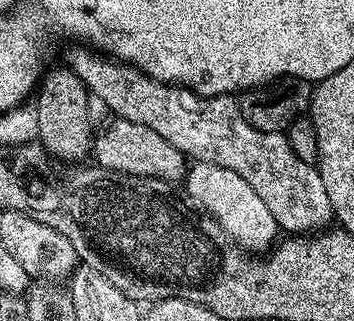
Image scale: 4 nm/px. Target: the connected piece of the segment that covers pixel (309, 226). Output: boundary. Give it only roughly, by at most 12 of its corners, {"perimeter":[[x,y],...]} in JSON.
{"perimeter":[[70,44],[115,119],[240,172],[287,235],[335,221],[317,165],[205,98]]}

